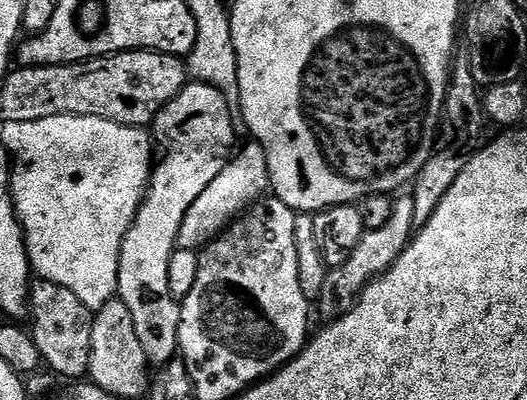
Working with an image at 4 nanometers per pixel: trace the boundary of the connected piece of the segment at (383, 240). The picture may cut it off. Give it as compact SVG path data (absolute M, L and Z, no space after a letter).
M400 196L395 198L390 219L386 219L382 227L367 230L364 238L358 243L358 247L354 247L351 257L346 259L346 263L329 268L318 302L321 315L328 317L324 319L335 319L351 311L364 288L371 281L383 277L388 272L388 268L403 255L404 248L411 243L414 230L418 225L414 219L414 203L411 196Z

